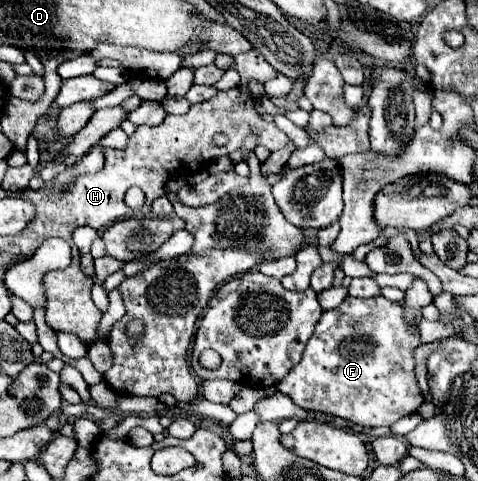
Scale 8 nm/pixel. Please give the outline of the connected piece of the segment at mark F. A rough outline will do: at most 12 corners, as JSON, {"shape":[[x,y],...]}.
{"shape":[[384,296],[322,314],[276,388],[390,426],[424,402],[420,334]]}

